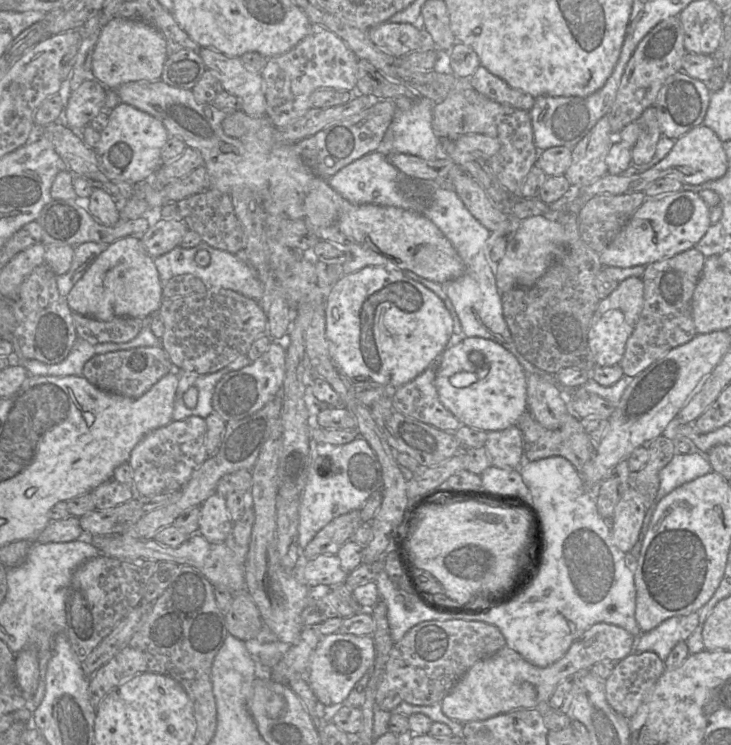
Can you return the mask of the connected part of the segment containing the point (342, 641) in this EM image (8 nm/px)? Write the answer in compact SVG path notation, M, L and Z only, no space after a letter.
M331 633L320 638L311 656L307 681L318 698L325 706L343 703L354 685L373 666L375 646L371 635L354 635Z

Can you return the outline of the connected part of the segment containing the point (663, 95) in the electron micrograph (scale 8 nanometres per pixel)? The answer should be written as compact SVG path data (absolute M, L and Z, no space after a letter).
M683 71L669 76L661 87L653 107L663 136L677 140L695 127L703 125L710 103L711 92L705 83L694 79Z

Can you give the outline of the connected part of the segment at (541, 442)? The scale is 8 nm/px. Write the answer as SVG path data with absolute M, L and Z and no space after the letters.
M527 410L517 422L517 427L522 433L524 460L535 461L551 456L562 456L566 458L580 473L587 462L595 453L595 444L583 429L580 419L574 414L569 413L565 417L565 422L559 428L549 430L541 426Z

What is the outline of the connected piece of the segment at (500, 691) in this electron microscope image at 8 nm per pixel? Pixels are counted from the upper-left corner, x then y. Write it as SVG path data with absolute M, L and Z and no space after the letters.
M605 622L595 623L572 643L562 658L548 667L537 667L505 646L476 662L457 681L441 700L442 712L448 718L465 724L518 709L538 708L541 711L560 682L588 671L597 662L624 659L633 652L633 643L633 635L624 628Z

